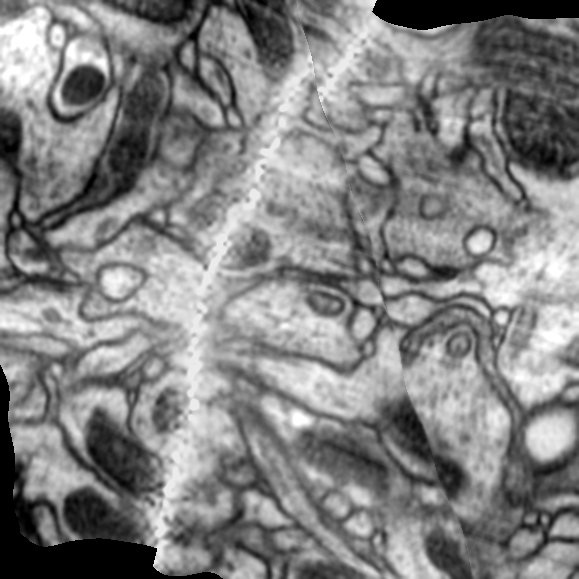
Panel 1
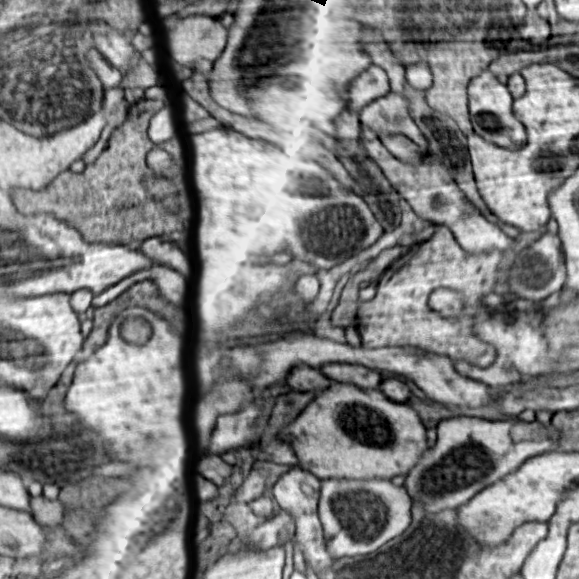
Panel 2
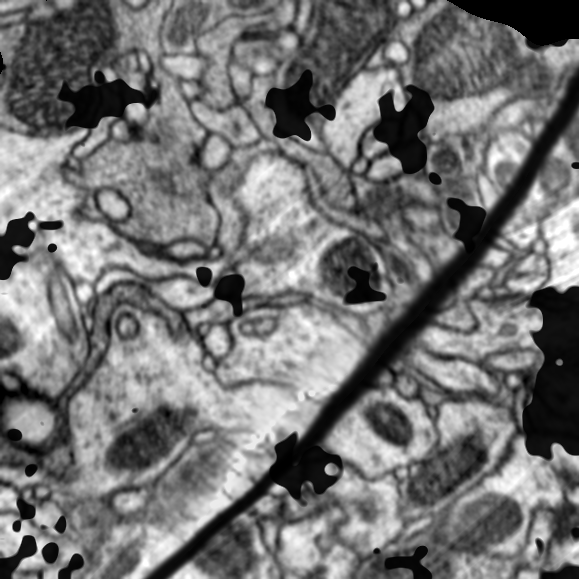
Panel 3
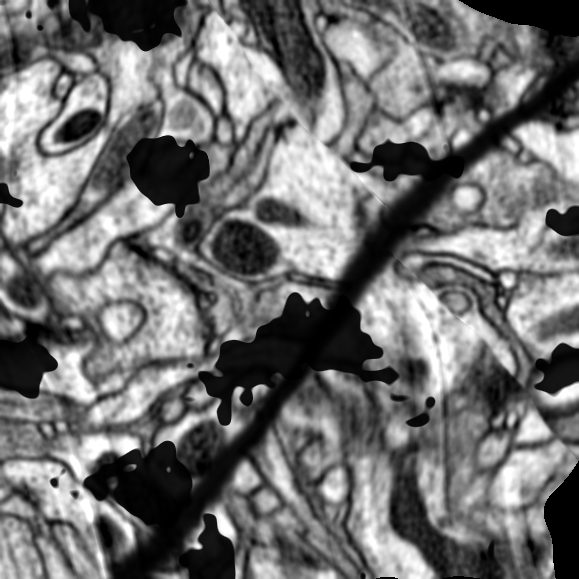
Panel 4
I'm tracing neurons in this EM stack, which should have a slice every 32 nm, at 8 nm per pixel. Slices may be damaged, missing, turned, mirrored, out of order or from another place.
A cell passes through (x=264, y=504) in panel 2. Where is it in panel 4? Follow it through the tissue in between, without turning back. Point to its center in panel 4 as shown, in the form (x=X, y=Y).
(x=264, y=502)

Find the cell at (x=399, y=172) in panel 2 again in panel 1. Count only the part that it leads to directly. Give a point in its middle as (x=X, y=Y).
(x=83, y=232)

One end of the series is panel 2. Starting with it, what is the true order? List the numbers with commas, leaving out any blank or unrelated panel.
2, 4, 1, 3

